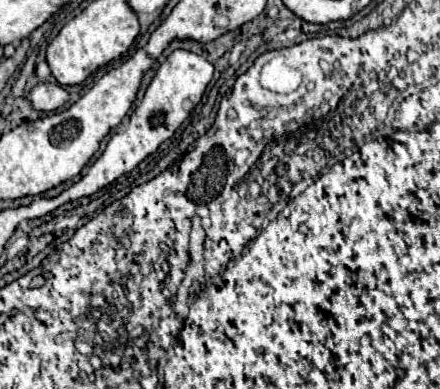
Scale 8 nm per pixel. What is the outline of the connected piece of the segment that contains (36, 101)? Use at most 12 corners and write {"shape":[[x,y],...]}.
{"shape":[[37,83],[27,99],[37,111],[61,109],[69,93],[57,83]]}

